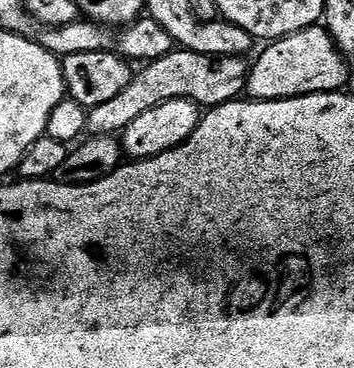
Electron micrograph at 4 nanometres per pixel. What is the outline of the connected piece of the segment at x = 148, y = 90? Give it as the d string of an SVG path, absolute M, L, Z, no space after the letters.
M176 48L169 55L156 61L148 61L143 69L132 76L129 87L125 91L101 103L87 115L87 133L91 135L122 135L145 111L153 111L161 103L169 103L169 99L189 99L196 101L201 107L224 105L242 98L247 88L249 65L241 57L214 57L201 55L197 51Z

